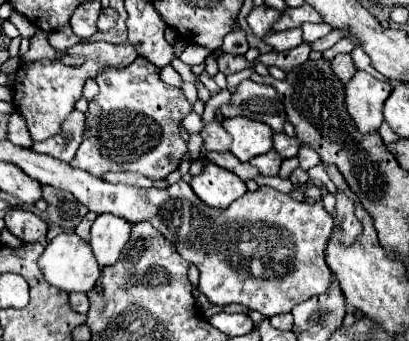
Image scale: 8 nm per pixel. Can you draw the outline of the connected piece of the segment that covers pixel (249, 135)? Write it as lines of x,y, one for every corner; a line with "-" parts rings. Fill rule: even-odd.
226,118
222,126
232,136
230,152
240,162
248,162
250,158
260,156
262,152
268,152
272,148
272,130
258,120

